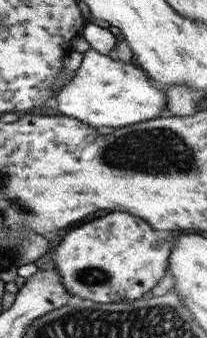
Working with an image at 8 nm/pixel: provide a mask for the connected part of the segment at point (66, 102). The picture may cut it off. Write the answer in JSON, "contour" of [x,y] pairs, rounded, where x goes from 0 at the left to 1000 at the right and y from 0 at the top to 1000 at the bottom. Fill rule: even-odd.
{"contour":[[[444,145],[401,160],[386,201],[266,287],[300,340],[386,352],[459,379],[589,379],[778,349],[802,334],[802,290],[797,266],[744,260],[696,207],[657,201],[638,183],[541,178],[531,163],[473,160]]]}

